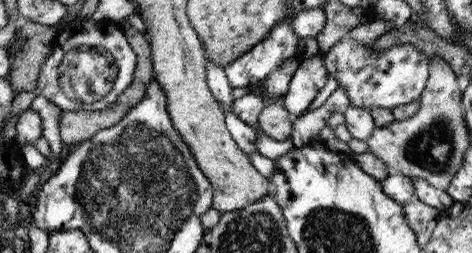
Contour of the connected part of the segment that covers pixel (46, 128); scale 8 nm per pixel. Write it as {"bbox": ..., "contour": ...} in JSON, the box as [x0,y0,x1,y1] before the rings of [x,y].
{"bbox":[29,93,62,157],"contour":[[[38,93],[33,97],[29,108],[40,116],[41,136],[48,142],[52,156],[56,157],[60,153],[60,147],[62,146],[58,133],[60,112],[62,110],[54,103],[48,101],[42,93]]]}

